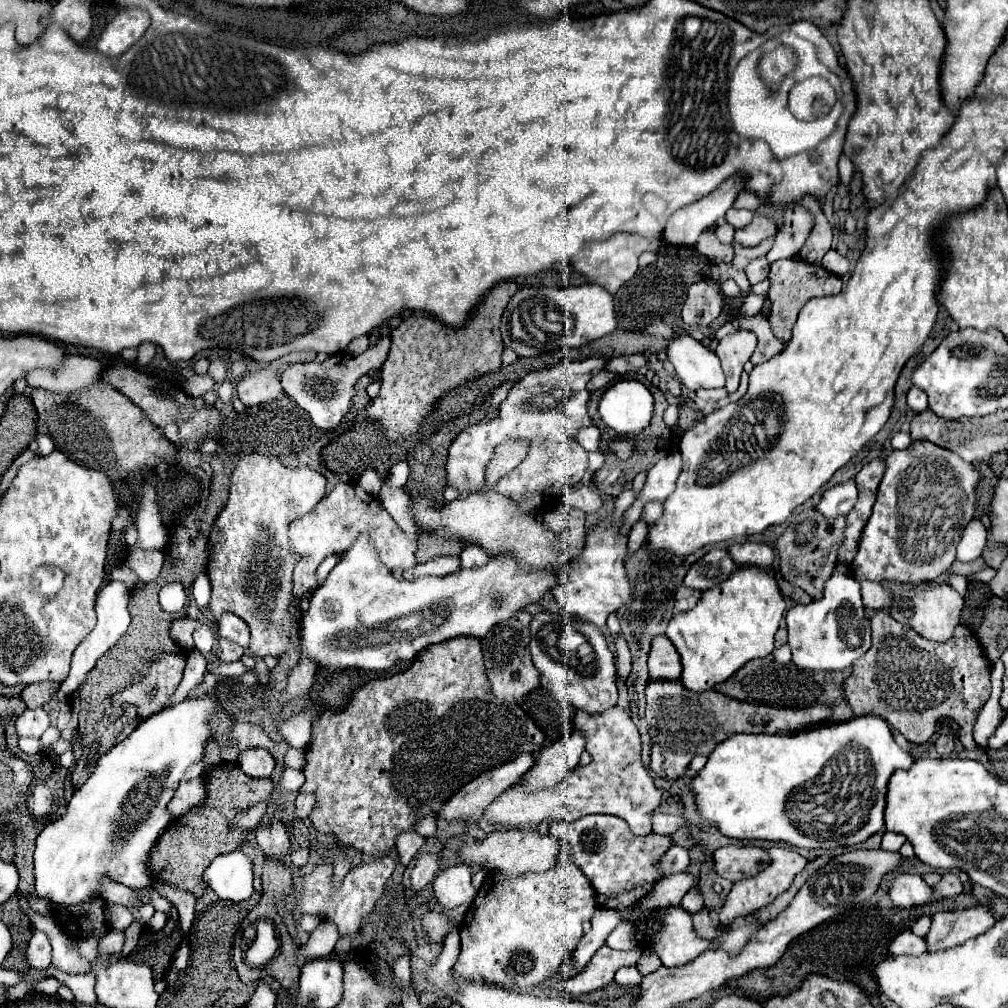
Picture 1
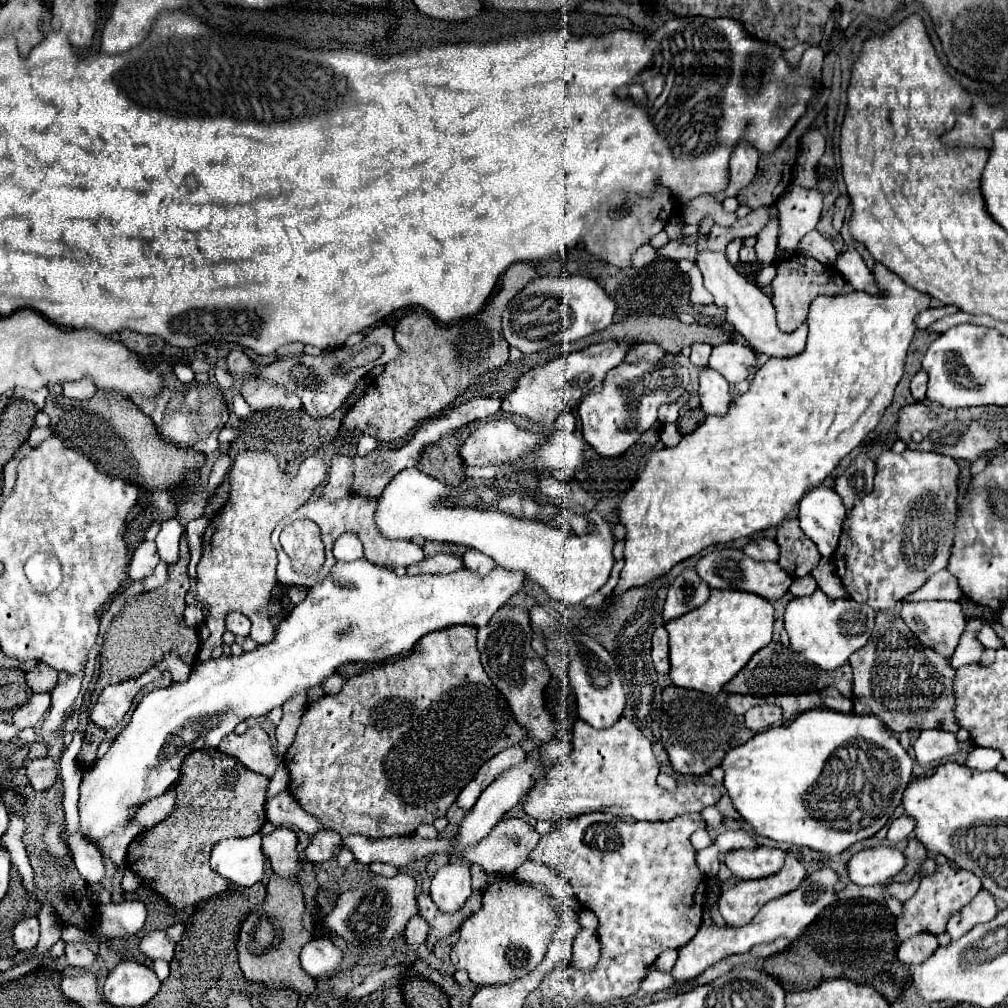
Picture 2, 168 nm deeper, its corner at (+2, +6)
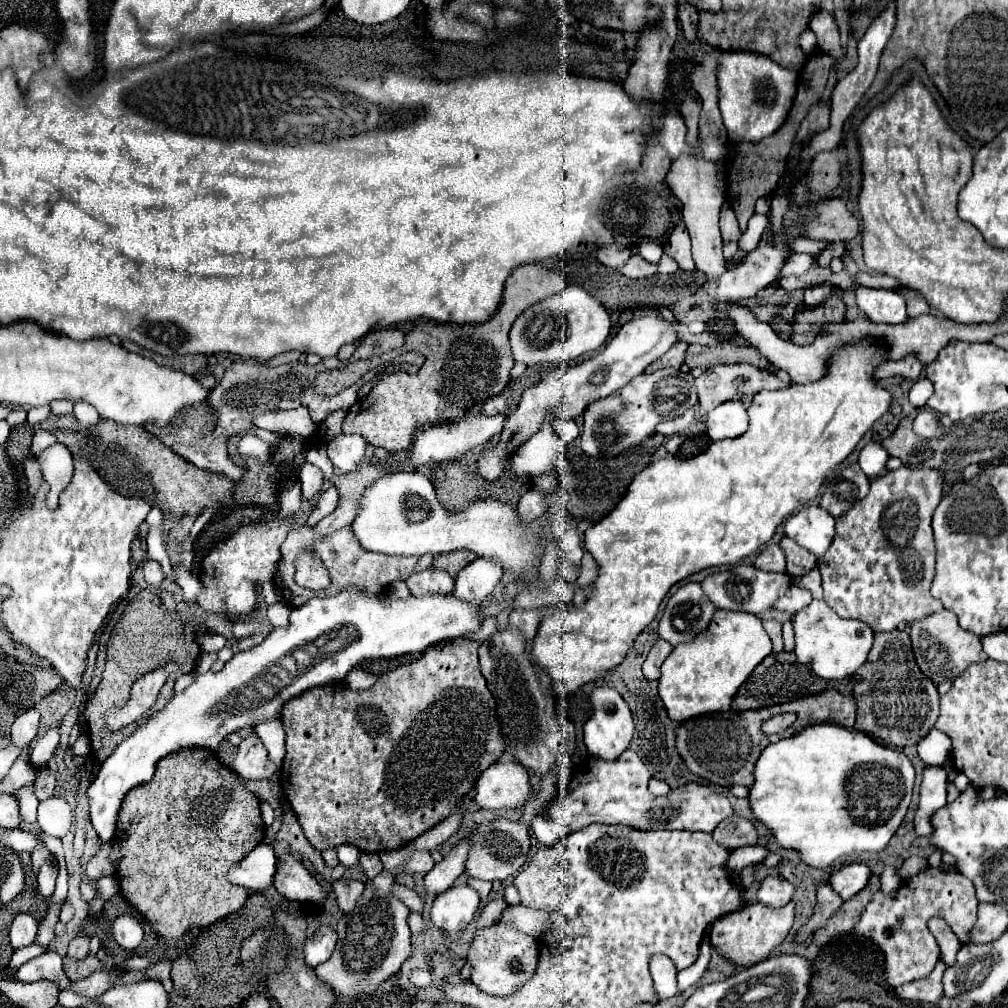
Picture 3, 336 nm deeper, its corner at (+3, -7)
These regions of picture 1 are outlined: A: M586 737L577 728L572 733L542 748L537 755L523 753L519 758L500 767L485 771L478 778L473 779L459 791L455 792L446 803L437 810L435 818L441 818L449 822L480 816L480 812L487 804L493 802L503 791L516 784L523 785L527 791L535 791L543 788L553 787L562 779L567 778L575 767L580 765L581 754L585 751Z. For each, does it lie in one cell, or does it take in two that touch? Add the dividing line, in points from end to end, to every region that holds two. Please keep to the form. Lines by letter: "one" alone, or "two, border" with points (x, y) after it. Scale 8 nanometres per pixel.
A: two, border (535, 755), (534, 764), (520, 779), (520, 783)

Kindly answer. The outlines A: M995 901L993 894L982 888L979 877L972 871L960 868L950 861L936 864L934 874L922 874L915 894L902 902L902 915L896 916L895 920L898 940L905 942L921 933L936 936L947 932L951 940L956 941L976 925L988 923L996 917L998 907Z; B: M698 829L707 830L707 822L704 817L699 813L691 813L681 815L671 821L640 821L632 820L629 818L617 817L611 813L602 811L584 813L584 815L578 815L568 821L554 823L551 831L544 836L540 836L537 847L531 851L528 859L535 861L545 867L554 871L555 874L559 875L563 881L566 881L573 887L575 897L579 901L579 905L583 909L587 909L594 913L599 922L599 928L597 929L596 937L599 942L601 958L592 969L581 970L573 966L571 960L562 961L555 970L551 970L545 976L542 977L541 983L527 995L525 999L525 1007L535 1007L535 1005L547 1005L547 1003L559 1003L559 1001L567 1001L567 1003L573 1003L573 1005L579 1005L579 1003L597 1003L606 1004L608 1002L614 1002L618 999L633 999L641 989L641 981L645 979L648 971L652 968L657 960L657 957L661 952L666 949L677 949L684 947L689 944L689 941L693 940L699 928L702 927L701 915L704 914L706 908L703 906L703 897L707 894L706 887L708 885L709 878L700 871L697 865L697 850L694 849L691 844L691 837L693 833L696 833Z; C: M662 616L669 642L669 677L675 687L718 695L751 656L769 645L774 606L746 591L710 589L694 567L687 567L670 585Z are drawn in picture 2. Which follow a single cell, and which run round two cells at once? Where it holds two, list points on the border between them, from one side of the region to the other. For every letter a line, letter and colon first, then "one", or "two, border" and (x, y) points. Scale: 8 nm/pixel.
A: two, border (981, 887), (969, 902), (948, 919), (945, 925), (946, 931)
B: one
C: two, border (712, 590), (707, 600), (699, 607), (664, 624)

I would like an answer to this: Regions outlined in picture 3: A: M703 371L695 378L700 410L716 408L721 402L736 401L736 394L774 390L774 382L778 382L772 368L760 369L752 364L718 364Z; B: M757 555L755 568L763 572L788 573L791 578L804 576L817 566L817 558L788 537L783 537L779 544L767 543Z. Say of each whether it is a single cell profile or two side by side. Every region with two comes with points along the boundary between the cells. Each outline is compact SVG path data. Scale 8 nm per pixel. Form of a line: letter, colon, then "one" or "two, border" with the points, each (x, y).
A: one
B: two, border (779, 544), (779, 548), (785, 555), (785, 572)

